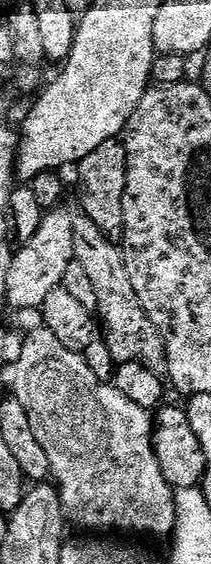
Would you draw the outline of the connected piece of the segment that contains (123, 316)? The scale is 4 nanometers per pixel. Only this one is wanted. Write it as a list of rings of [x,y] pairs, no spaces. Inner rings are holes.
[[[81,215],[73,226],[75,231],[75,260],[87,270],[87,276],[95,286],[97,300],[96,316],[103,330],[105,346],[111,351],[117,365],[123,363],[143,363],[147,367],[161,371],[165,368],[165,341],[161,332],[151,323],[147,311],[139,303],[135,295],[135,287],[131,287],[131,279],[127,275],[125,254],[120,244],[110,239],[89,218]]]

